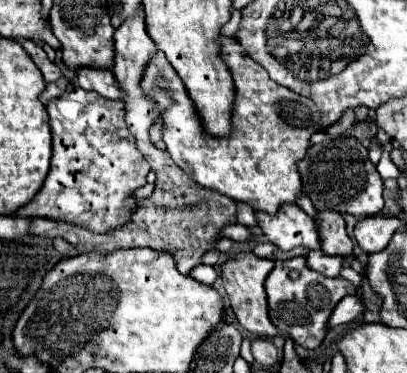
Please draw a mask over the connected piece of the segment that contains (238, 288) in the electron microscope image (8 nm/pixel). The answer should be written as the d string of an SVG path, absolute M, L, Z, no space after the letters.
M240 253L230 257L222 265L222 279L224 279L224 289L228 293L230 305L234 309L234 315L238 323L248 329L254 337L262 339L274 339L278 335L278 329L272 325L270 315L268 315L268 301L266 301L266 291L264 291L264 281L268 273L272 271L274 263L268 259L258 259L254 253Z

